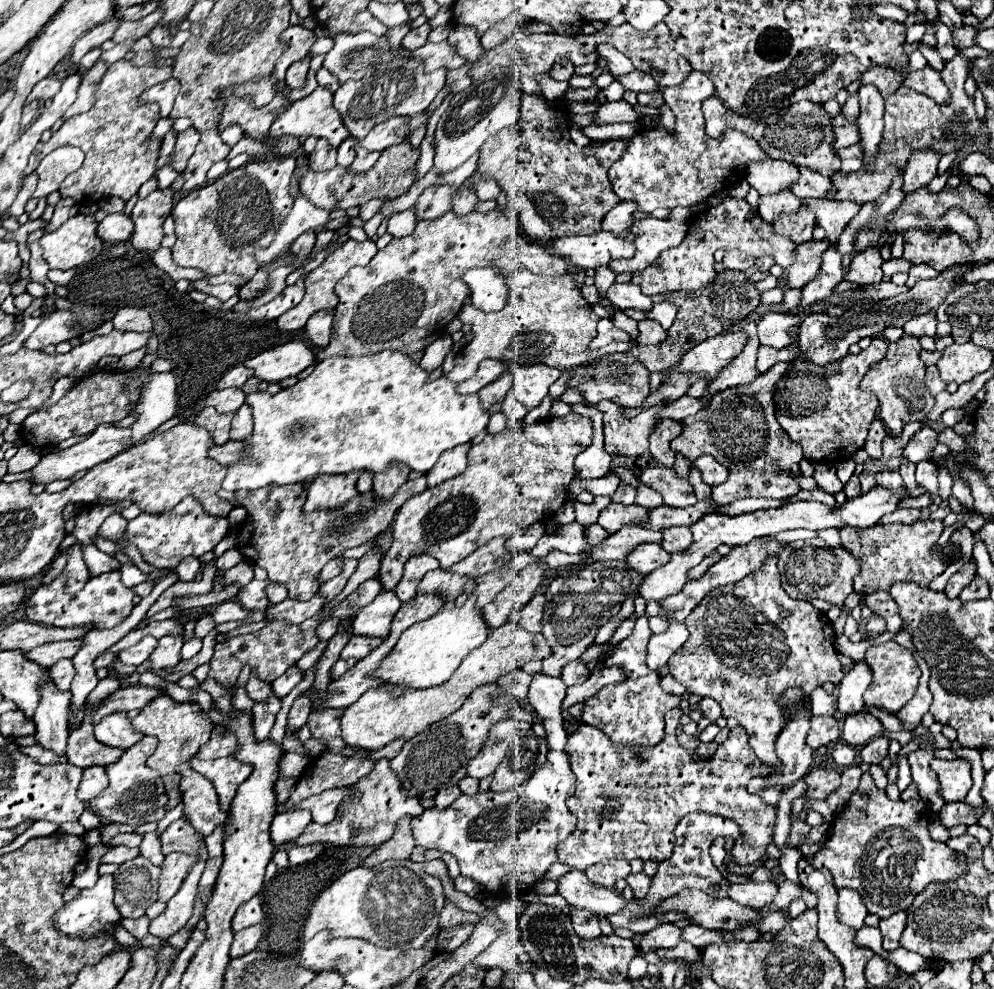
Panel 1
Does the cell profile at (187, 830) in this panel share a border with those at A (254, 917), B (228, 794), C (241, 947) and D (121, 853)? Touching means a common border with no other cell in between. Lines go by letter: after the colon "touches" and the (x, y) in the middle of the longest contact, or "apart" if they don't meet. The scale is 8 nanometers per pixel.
A: apart
B: apart
C: apart
D: apart

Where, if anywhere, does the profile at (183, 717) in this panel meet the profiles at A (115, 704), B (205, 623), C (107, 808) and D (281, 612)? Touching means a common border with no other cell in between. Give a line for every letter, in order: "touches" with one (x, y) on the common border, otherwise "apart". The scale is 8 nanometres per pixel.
A: touches (151, 701)
B: apart
C: touches (155, 769)
D: apart

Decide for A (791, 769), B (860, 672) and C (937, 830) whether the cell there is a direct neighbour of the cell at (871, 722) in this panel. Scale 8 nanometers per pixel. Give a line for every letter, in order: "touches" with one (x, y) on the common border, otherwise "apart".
A: apart
B: touches (853, 713)
C: apart

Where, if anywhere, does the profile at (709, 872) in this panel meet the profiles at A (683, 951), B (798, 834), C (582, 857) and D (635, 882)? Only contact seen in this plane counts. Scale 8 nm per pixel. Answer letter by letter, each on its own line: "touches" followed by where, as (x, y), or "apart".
A: apart
B: apart
C: touches (701, 812)
D: touches (647, 891)

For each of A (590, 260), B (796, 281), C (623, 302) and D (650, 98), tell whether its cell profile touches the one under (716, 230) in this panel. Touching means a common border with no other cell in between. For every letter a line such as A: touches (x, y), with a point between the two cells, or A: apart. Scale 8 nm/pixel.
A: apart
B: touches (792, 256)
C: touches (641, 288)
D: apart

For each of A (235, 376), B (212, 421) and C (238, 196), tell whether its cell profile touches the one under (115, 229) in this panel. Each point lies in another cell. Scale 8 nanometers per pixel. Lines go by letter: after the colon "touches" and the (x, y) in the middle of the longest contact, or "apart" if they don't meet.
A: apart
B: apart
C: apart

